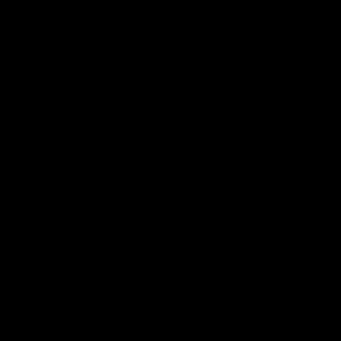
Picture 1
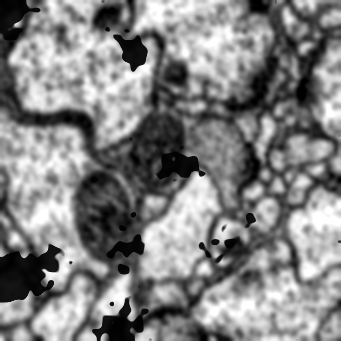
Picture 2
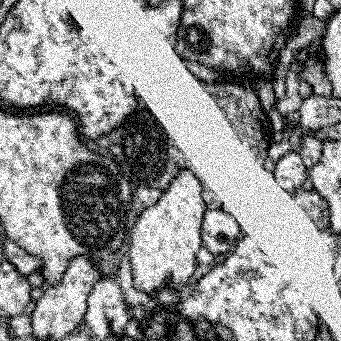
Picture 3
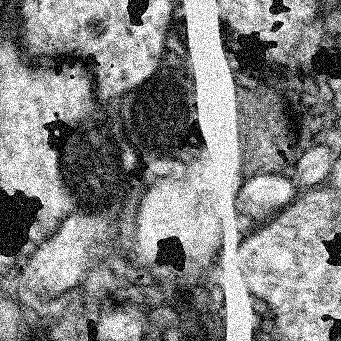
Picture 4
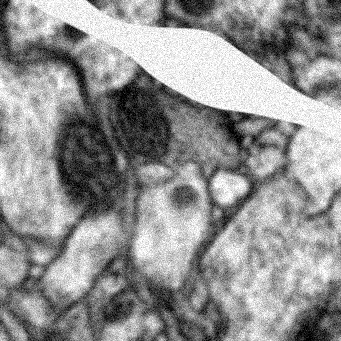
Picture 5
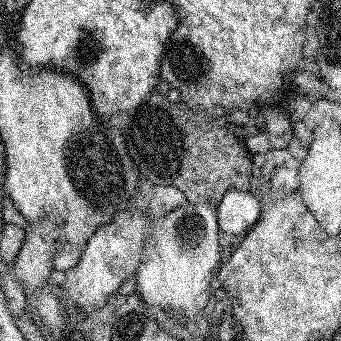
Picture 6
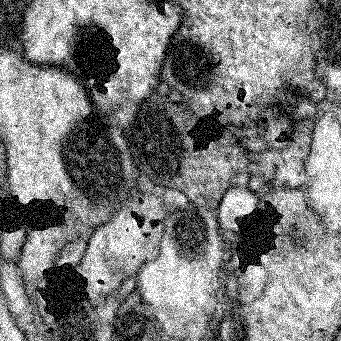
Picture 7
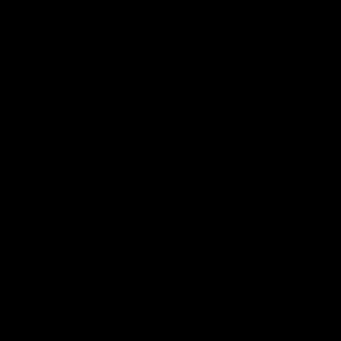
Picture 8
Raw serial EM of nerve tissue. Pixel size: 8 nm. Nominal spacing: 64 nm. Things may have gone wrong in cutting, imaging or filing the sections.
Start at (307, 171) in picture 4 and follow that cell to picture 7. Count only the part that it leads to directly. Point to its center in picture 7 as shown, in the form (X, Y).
(290, 175)

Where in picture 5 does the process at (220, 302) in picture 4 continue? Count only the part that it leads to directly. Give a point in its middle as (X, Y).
(200, 297)

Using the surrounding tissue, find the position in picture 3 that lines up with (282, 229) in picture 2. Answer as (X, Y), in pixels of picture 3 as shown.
(308, 188)

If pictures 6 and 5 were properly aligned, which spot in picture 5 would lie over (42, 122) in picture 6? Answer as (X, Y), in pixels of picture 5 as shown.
(34, 95)

